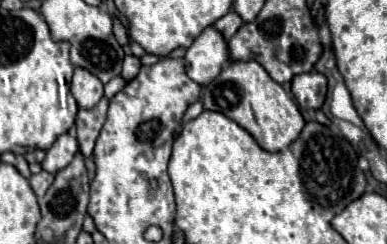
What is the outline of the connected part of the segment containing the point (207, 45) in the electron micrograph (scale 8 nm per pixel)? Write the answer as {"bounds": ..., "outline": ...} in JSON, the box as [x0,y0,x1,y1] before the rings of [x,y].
{"bounds":[185,27,229,85],"outline":[[[207,27],[187,49],[185,69],[195,83],[207,85],[221,73],[227,59],[229,59],[229,49],[225,39],[221,37],[219,31]]]}

